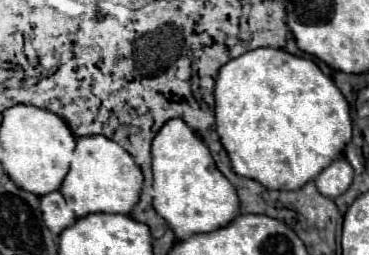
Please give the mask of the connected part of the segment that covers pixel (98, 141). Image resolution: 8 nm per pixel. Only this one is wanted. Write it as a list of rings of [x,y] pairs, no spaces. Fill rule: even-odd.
[[[78,137],[70,171],[62,181],[60,193],[72,207],[74,217],[90,213],[130,213],[138,203],[142,187],[142,171],[134,159],[108,137]]]

